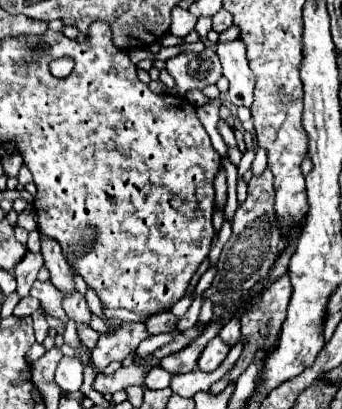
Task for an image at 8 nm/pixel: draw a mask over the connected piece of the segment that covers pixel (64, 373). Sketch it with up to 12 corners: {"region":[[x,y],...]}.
{"region":[[64,357],[54,381],[62,391],[78,391],[82,363]]}

